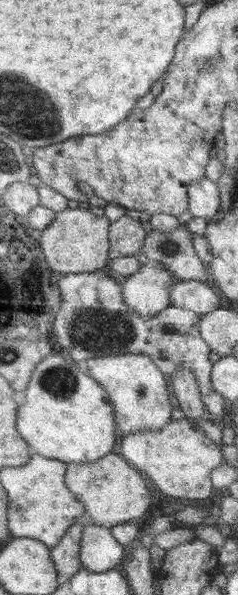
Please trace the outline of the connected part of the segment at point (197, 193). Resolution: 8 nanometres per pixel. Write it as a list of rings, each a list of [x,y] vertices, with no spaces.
[[[208,178],[193,181],[187,188],[189,211],[193,216],[210,220],[220,208],[218,185]]]

